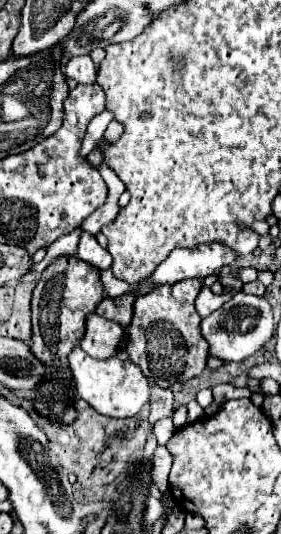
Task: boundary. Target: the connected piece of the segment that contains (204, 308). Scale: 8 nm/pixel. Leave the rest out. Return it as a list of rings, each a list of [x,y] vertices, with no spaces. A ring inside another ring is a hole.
[[[203,286],[201,292],[199,292],[199,296],[197,296],[195,308],[197,308],[197,312],[199,312],[201,318],[207,318],[207,314],[211,314],[217,308],[221,308],[221,304],[227,302],[229,298],[231,298],[231,292],[229,290],[225,294],[221,294],[221,296],[215,296],[207,286]]]

